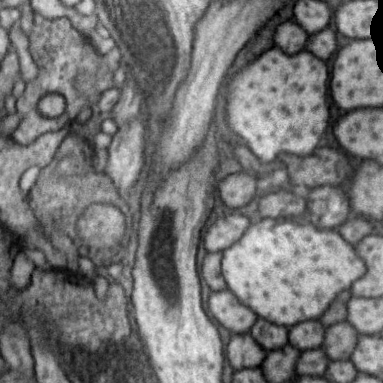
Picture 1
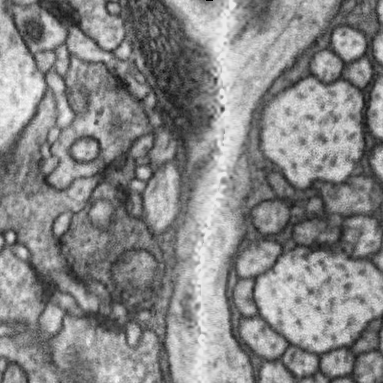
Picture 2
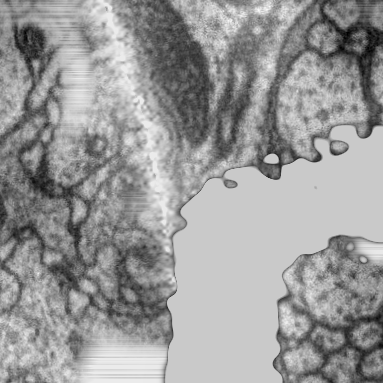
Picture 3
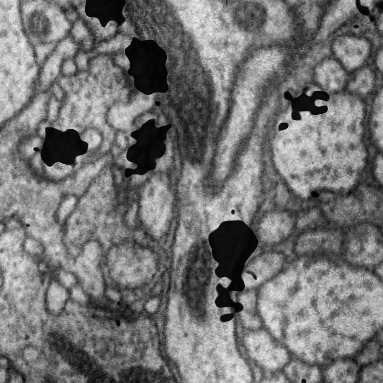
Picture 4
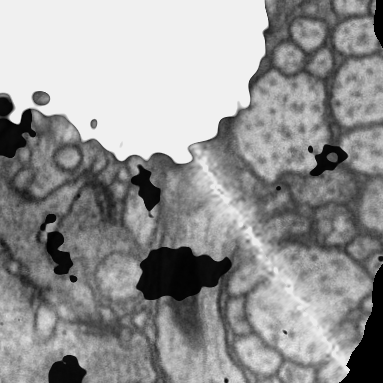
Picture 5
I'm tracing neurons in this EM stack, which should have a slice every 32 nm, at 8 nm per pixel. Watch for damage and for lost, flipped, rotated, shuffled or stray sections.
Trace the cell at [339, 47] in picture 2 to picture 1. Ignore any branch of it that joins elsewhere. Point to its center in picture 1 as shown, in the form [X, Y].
[313, 15]

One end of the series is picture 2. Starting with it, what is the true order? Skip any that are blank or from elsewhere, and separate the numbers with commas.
2, 1, 5, 4, 3

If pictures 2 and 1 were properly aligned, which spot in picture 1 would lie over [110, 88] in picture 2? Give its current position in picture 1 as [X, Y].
[74, 42]

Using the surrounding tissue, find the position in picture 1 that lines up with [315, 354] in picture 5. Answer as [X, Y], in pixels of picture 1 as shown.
[287, 316]

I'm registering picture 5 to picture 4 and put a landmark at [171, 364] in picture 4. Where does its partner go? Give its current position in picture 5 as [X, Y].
[165, 376]

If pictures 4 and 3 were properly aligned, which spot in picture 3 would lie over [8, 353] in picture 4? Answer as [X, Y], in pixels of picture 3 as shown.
[34, 366]

